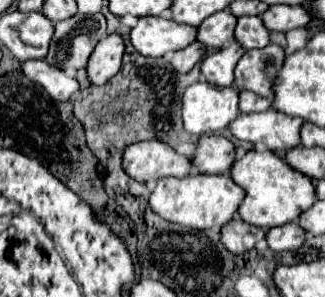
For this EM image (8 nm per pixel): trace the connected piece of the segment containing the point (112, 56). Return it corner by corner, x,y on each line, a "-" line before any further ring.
109,34
105,40
97,44
87,64
87,78
93,86
103,86
121,70
121,56
125,52
125,44
121,36

